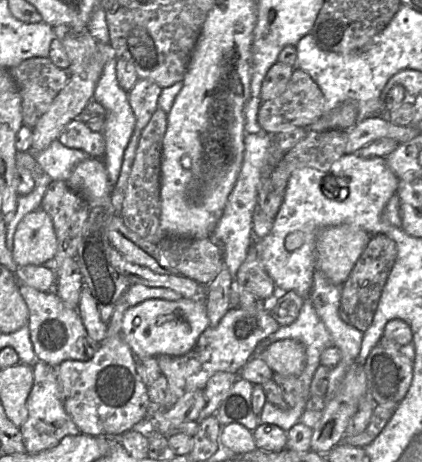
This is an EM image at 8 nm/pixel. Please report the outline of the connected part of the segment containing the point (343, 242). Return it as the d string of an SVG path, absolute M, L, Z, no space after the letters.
M347 224L322 229L317 238L315 268L330 282L342 286L370 239L367 231Z

